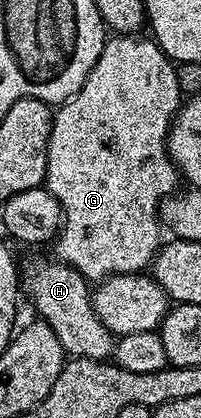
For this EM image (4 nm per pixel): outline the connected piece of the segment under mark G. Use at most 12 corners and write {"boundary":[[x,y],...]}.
{"boundary":[[107,38],[53,112],[53,254],[88,281],[163,246],[184,96],[153,38]]}

